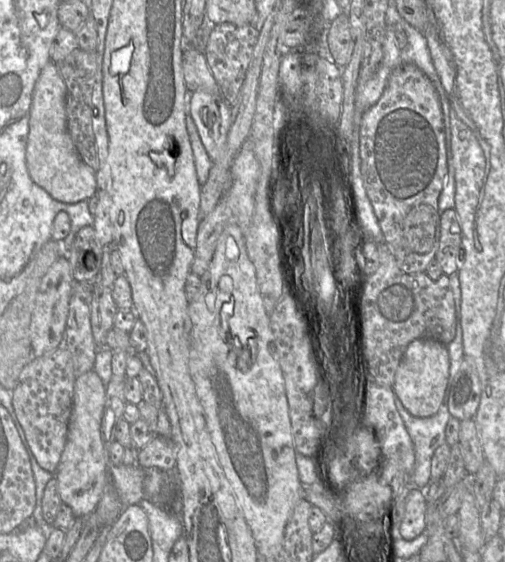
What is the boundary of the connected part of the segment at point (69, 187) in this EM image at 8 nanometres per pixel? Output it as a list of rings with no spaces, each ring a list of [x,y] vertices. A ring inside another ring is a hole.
[[[49,62],[43,68],[34,88],[26,164],[33,182],[57,201],[74,204],[87,201],[95,195],[97,186],[95,171],[81,160],[67,130],[66,85],[54,62]]]

